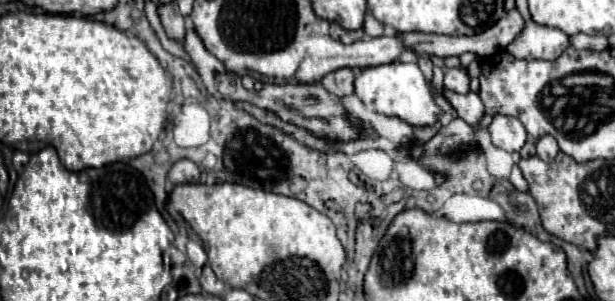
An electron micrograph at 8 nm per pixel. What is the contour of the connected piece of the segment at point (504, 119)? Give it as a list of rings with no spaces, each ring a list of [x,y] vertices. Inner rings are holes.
[[[497,114],[489,126],[489,134],[491,134],[493,144],[507,152],[519,152],[523,148],[523,144],[527,142],[525,126],[513,116]]]

